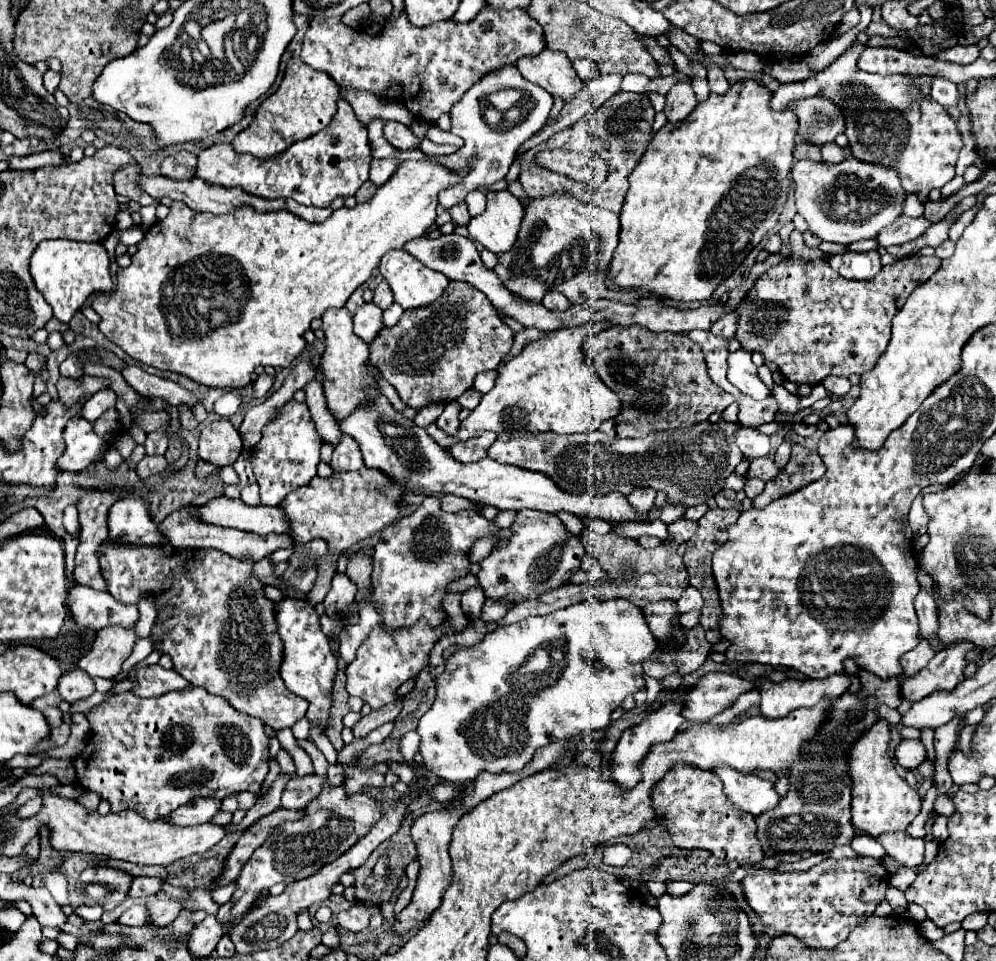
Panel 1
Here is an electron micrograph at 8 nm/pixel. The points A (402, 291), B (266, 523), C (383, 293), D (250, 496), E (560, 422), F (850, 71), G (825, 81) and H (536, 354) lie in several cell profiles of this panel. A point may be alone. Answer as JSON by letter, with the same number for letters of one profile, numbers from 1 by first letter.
{"A":1,"B":2,"C":3,"D":4,"E":5,"F":6,"G":6,"H":5}

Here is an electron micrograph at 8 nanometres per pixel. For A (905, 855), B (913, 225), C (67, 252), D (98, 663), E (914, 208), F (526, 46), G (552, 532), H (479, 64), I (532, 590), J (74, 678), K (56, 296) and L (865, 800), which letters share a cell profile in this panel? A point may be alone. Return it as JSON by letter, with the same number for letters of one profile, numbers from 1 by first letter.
{"A":1,"B":2,"C":3,"D":4,"E":5,"F":6,"G":7,"H":6,"I":7,"J":8,"K":3,"L":9}

